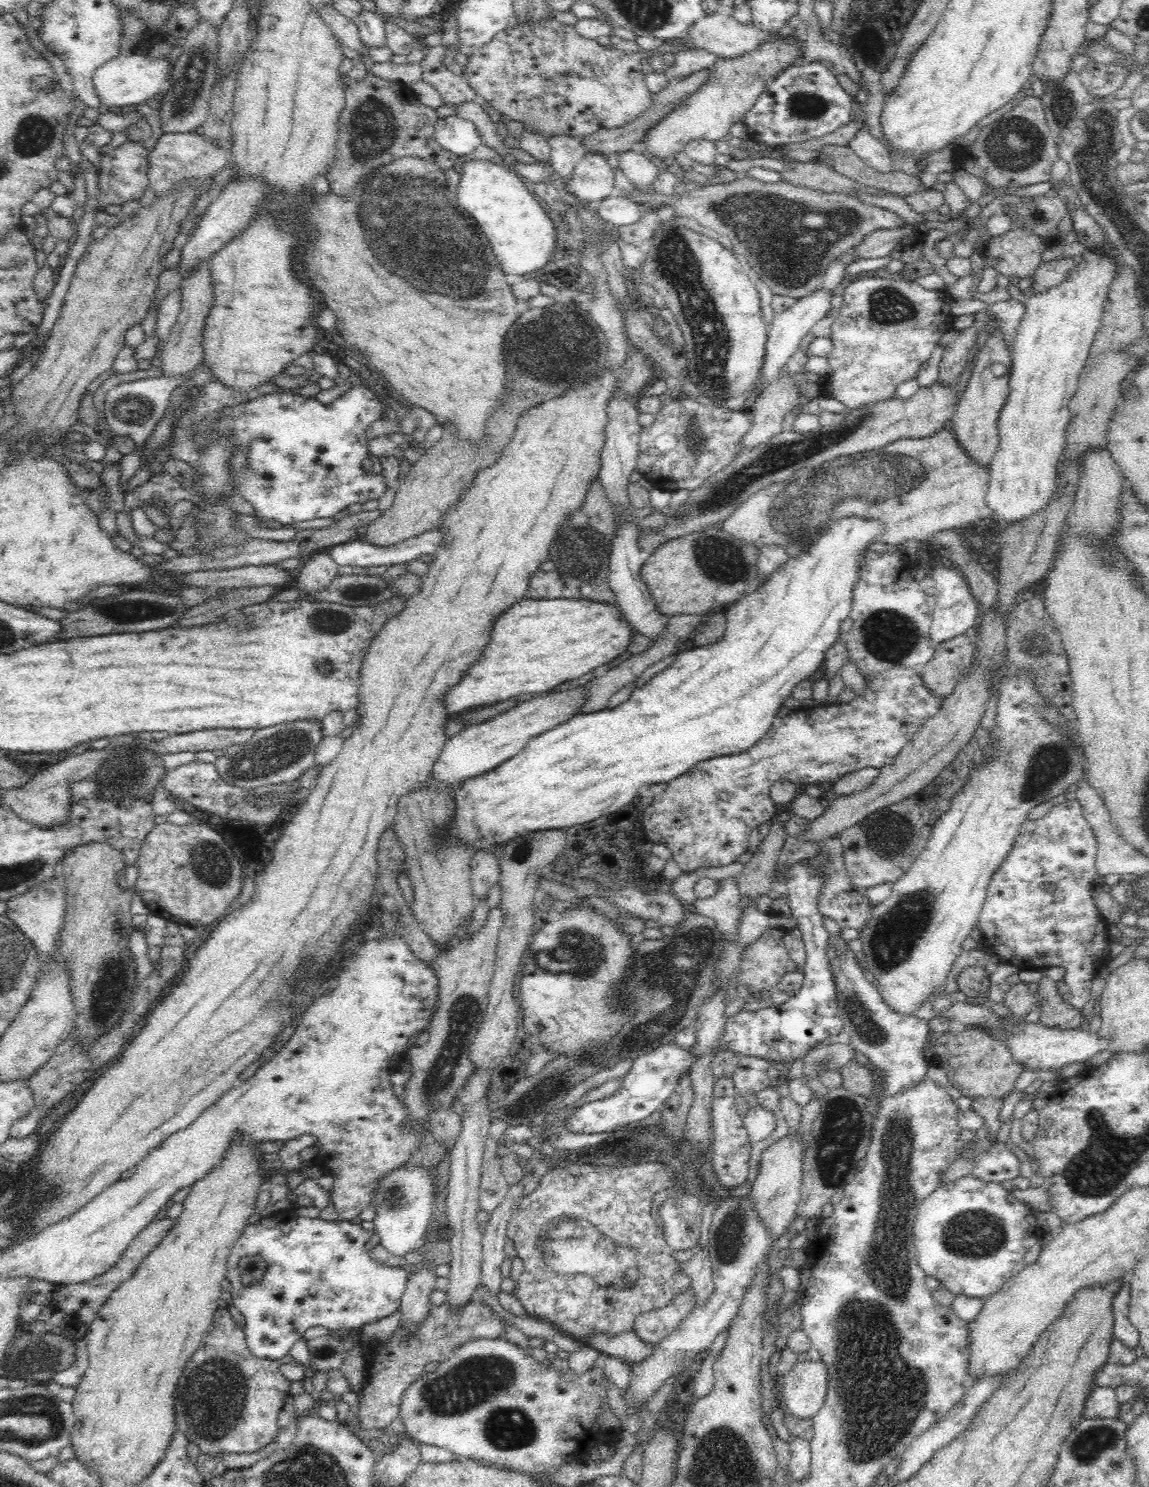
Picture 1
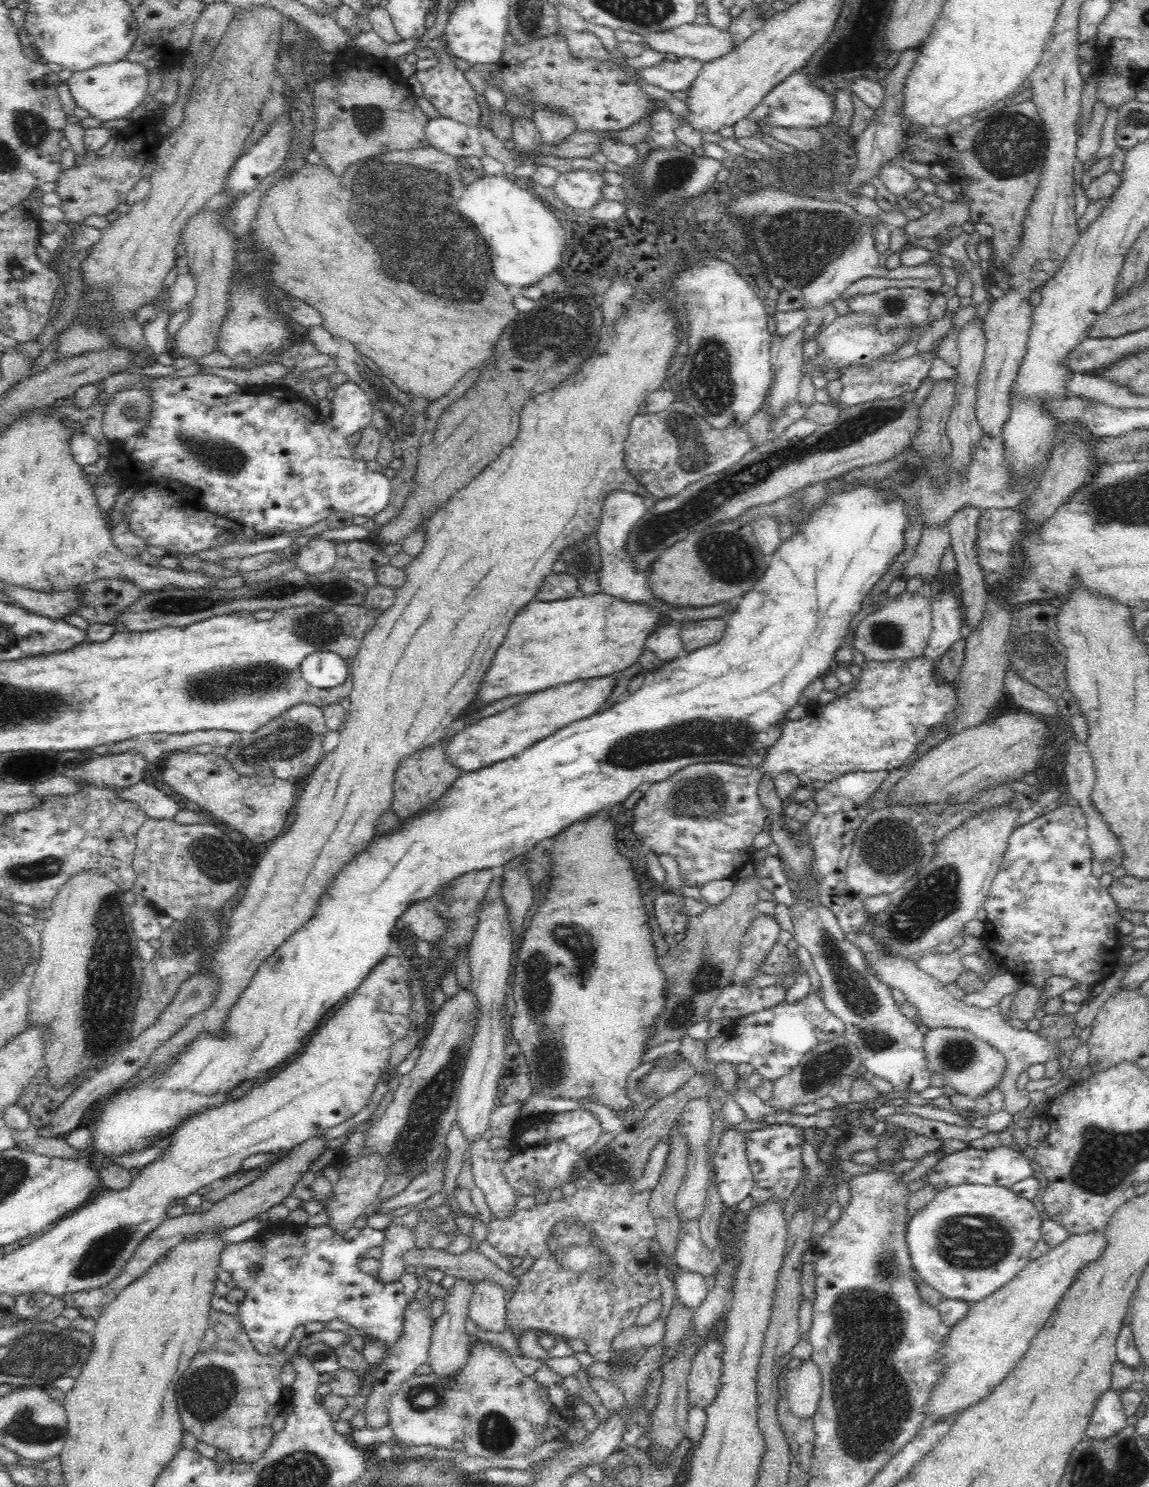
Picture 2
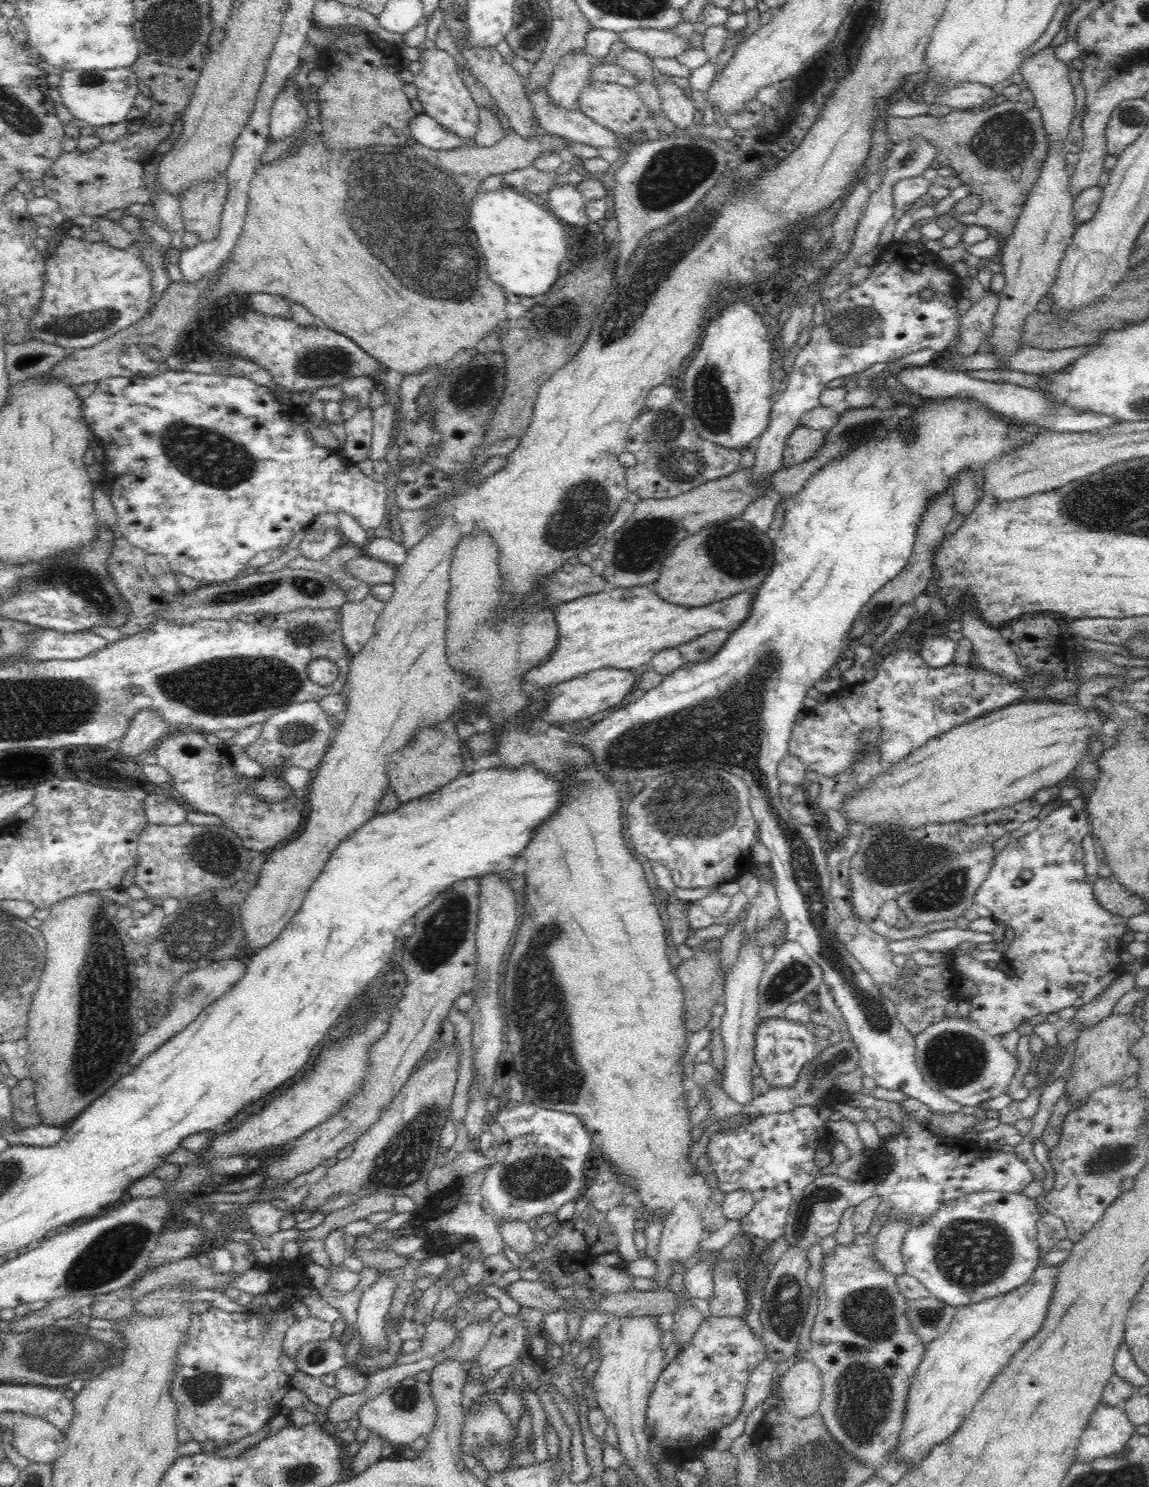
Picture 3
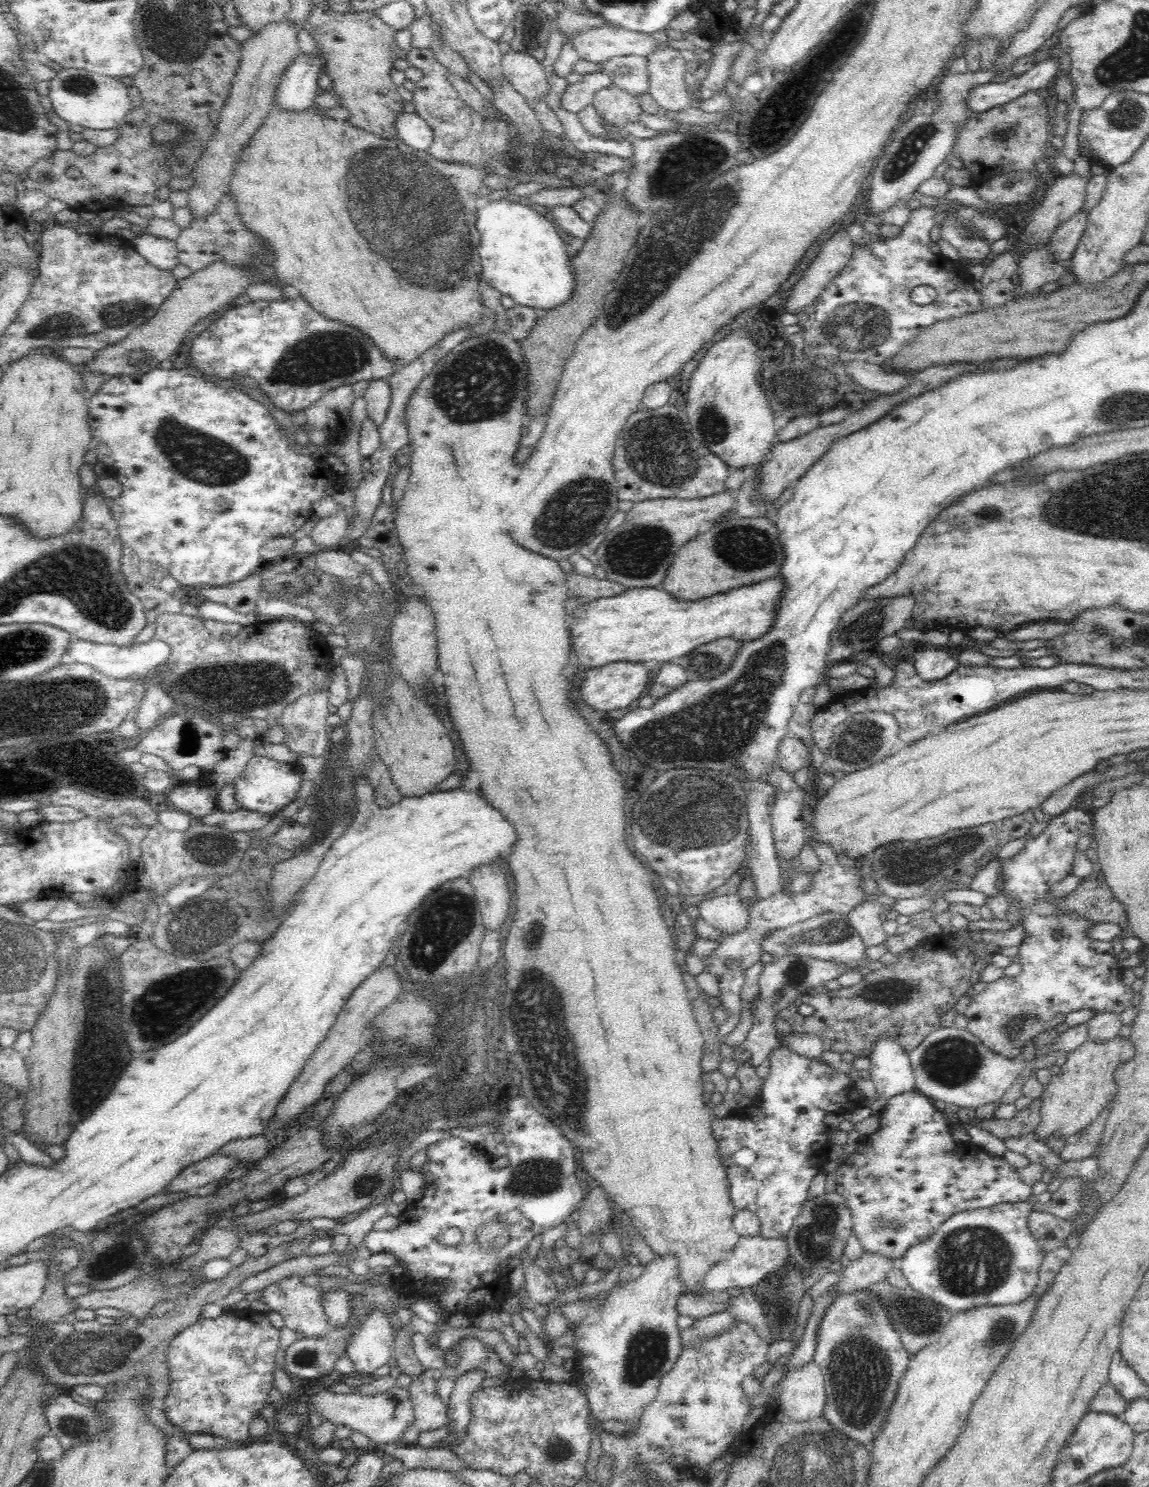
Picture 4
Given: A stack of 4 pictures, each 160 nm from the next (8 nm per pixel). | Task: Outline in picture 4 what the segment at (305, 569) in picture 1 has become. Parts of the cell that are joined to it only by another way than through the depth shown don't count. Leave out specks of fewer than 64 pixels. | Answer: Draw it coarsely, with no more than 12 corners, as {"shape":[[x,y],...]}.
{"shape":[[346,512],[316,519],[308,536],[325,550],[338,550],[346,538]]}

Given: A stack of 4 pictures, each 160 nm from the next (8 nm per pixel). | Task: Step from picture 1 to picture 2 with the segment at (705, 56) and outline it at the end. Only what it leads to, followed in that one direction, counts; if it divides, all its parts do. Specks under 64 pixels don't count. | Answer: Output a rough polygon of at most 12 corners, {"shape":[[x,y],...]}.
{"shape":[[677,57],[638,70],[644,82],[687,91],[702,61]]}

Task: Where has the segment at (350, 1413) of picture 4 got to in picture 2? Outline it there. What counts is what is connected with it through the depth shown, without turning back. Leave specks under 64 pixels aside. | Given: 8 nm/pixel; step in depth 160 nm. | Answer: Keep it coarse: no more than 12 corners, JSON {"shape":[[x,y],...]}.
{"shape":[[474,1343],[452,1378],[412,1375],[393,1442],[531,1454],[555,1405],[507,1351]]}

